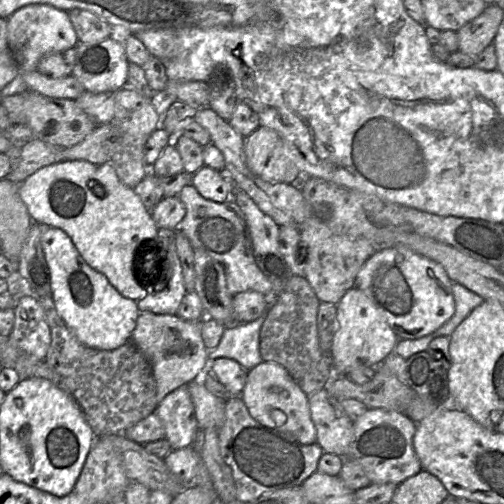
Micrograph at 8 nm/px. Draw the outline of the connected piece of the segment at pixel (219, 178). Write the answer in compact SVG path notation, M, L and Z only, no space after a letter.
M203 166L191 177L191 184L203 198L216 203L228 201L235 190L225 173L207 166Z

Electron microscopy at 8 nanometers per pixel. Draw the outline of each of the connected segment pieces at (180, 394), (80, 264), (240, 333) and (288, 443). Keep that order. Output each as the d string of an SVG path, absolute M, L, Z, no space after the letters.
M187 386L173 390L159 402L153 412L165 429L165 440L172 450L194 447L199 430L194 405Z
M42 226L40 239L50 272L51 296L55 308L78 340L90 348L99 350L113 350L130 341L140 314L137 302L122 296L104 274L90 267L78 252L71 238L61 229Z
M265 314L253 322L225 328L217 348L207 354L208 372L218 358L235 360L247 371L262 363L259 338L264 320Z
M240 395L225 401L225 420L217 430L222 459L231 468L236 500L249 503L273 491L300 486L317 471L317 464L324 453L321 446L302 444L292 435L267 428L250 414Z

